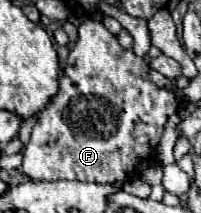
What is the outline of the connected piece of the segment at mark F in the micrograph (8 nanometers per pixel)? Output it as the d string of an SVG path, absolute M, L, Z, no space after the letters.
M88 18L78 32L80 38L70 50L60 90L38 116L18 170L30 180L124 184L154 166L156 146L168 114L178 110L178 100L150 82L144 58L122 48L102 22Z

